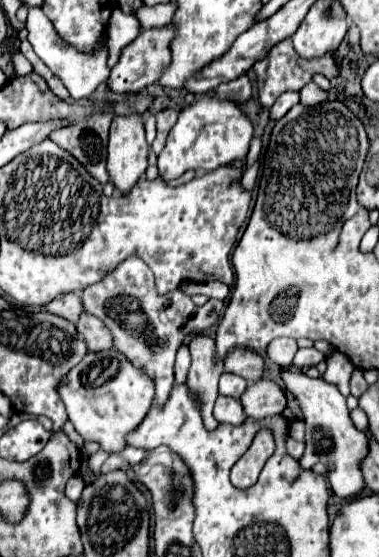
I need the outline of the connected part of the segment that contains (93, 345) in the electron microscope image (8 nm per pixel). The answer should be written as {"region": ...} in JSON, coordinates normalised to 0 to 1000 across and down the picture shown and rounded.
{"region":[[[219,562],[198,580],[198,587],[203,587],[203,601],[224,612],[230,630],[272,630],[293,623],[293,598],[245,566]]]}

